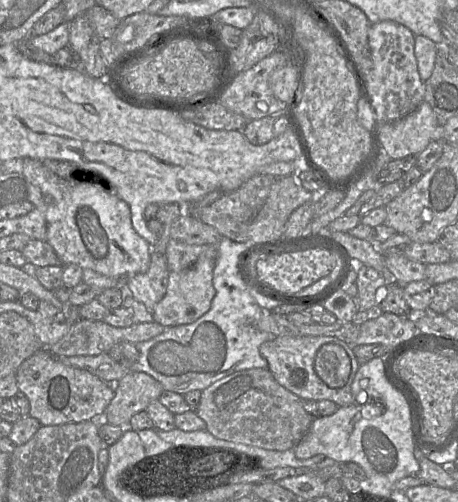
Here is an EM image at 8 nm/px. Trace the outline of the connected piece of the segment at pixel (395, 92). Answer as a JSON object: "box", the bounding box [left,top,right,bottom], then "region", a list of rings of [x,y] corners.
{"box":[362,21,425,127],"region":[[[394,21],[373,23],[369,28],[372,68],[362,74],[371,98],[376,127],[403,118],[424,100],[425,82],[420,78],[414,54],[415,37],[410,29]]]}

